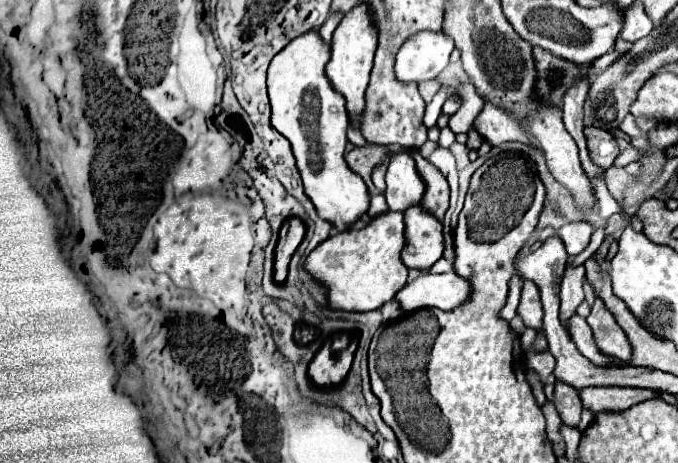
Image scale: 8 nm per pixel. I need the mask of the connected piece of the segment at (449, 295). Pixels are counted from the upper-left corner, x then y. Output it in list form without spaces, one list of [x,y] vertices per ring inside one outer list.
[[[420,273],[420,277],[406,283],[394,299],[404,313],[412,313],[424,307],[438,307],[448,311],[464,303],[468,299],[468,291],[472,291],[468,281],[456,273]]]

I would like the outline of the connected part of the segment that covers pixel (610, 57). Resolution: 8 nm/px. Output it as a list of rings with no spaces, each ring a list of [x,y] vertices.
[[[614,49],[593,61],[591,63],[591,67],[594,69],[599,69],[599,71],[603,71],[609,65],[619,59],[622,55],[622,53],[619,53],[617,50]]]

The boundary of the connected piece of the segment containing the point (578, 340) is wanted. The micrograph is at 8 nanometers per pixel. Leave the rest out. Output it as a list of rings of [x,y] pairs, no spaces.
[[[574,313],[574,315],[568,319],[566,329],[568,329],[572,341],[576,343],[578,351],[580,351],[590,363],[600,365],[600,367],[608,367],[608,365],[616,363],[616,359],[604,357],[604,355],[596,349],[596,343],[592,341],[592,329],[588,329],[588,323],[586,323],[584,317],[580,317],[580,315]]]

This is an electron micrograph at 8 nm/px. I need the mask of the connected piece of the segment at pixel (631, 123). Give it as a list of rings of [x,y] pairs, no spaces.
[[[626,115],[626,119],[624,119],[622,125],[620,125],[620,131],[624,131],[624,133],[630,135],[630,137],[642,137],[642,135],[644,135],[644,133],[638,129],[638,125],[636,125],[636,121],[634,121],[632,115]]]

